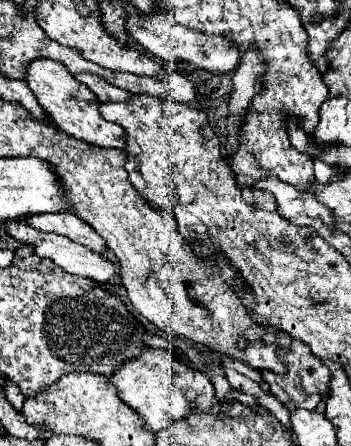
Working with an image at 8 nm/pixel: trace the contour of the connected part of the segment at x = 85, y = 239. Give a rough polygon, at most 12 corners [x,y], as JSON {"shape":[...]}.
{"shape":[[72,212],[34,214],[40,232],[62,234],[100,256],[106,240]]}

